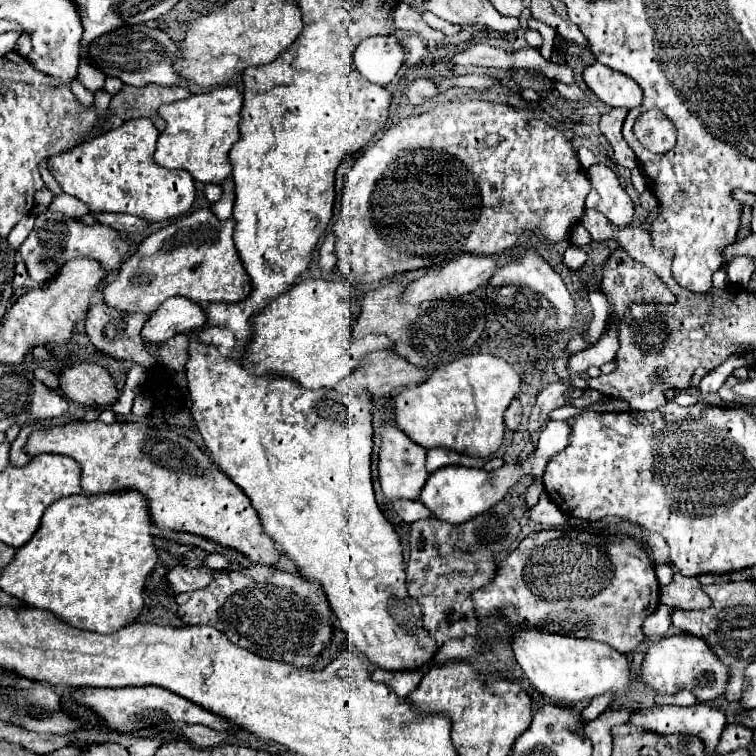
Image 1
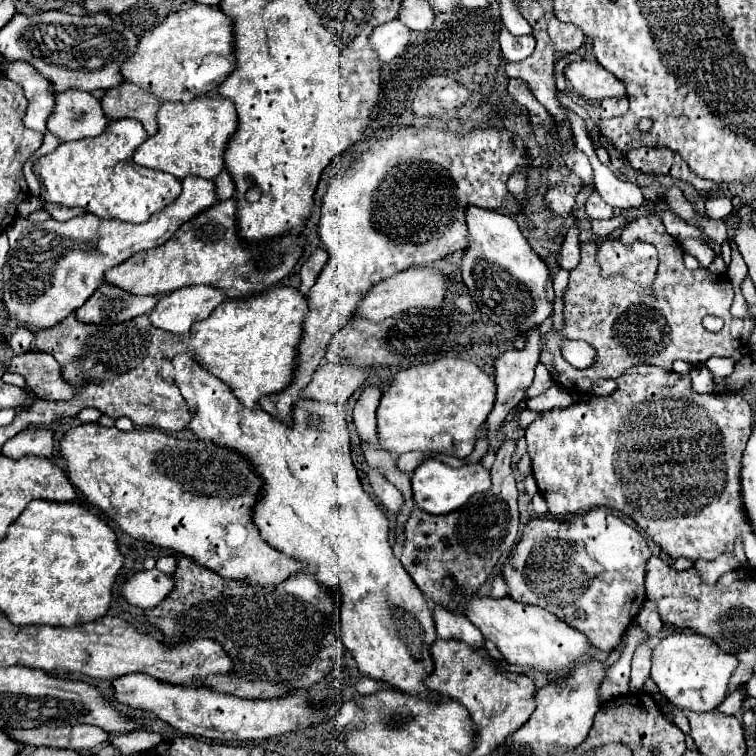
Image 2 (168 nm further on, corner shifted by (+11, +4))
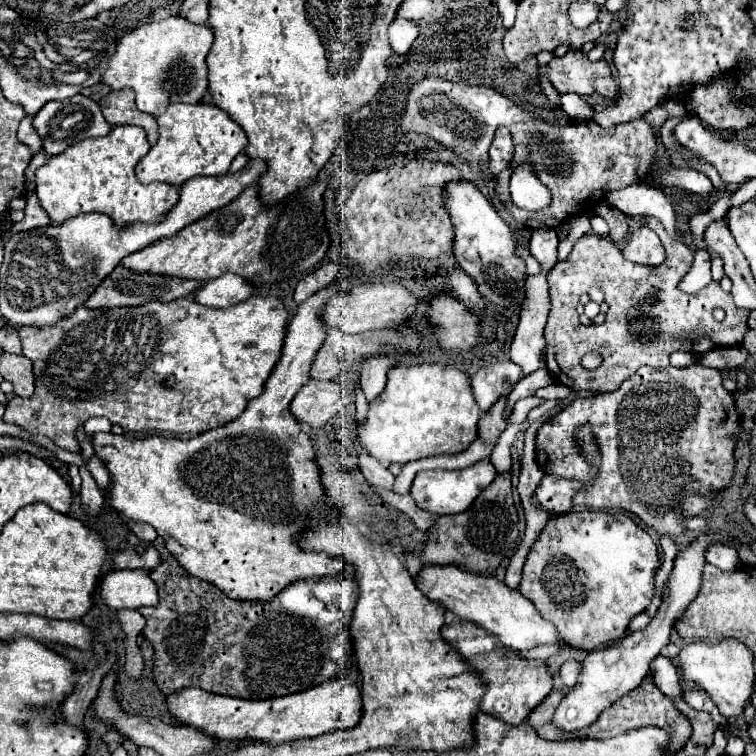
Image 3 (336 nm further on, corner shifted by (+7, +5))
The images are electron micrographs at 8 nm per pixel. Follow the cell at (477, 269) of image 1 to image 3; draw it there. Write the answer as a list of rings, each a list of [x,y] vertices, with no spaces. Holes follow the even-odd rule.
[[[394,281],[362,283],[362,285],[354,285],[348,291],[332,297],[330,303],[326,305],[322,317],[328,325],[328,329],[340,329],[346,333],[364,333],[364,331],[394,327],[402,319],[410,317],[416,311],[416,307],[418,307],[418,299],[402,283],[394,283]]]

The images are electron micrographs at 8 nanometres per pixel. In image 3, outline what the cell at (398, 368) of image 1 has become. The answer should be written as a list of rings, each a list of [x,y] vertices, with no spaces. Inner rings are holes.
[[[310,379],[292,401],[290,411],[300,423],[308,423],[310,427],[322,427],[346,405],[348,395],[344,391],[344,385],[336,383],[334,379]]]

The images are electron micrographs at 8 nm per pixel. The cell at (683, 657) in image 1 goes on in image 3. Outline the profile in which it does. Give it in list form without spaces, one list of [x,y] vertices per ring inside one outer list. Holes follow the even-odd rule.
[[[720,639],[718,643],[710,641],[692,641],[686,643],[678,655],[678,679],[682,689],[700,687],[716,703],[724,717],[736,717],[748,705],[748,697],[754,689],[754,665],[752,651],[736,639]]]

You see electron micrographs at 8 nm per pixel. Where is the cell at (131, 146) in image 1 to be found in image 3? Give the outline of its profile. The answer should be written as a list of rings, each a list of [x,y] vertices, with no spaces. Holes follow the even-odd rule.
[[[116,125],[116,127],[112,127],[112,131],[106,137],[78,141],[76,145],[68,147],[64,153],[54,155],[52,159],[48,159],[36,171],[36,193],[38,193],[40,203],[44,205],[46,213],[52,217],[52,223],[58,225],[64,219],[76,217],[80,213],[90,213],[90,211],[106,213],[120,225],[130,223],[130,221],[132,223],[134,221],[142,221],[142,223],[158,221],[178,201],[178,189],[174,185],[170,185],[170,183],[142,185],[136,179],[134,167],[142,159],[142,156],[148,153],[148,149],[150,149],[150,143],[146,141],[146,131],[144,129],[140,129],[136,125]]]

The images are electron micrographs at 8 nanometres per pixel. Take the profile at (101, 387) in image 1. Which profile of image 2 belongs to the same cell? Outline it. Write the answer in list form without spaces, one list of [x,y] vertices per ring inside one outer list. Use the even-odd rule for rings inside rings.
[[[26,352],[8,362],[8,372],[24,376],[26,388],[42,400],[70,400],[74,388],[64,382],[58,362],[46,352]]]

